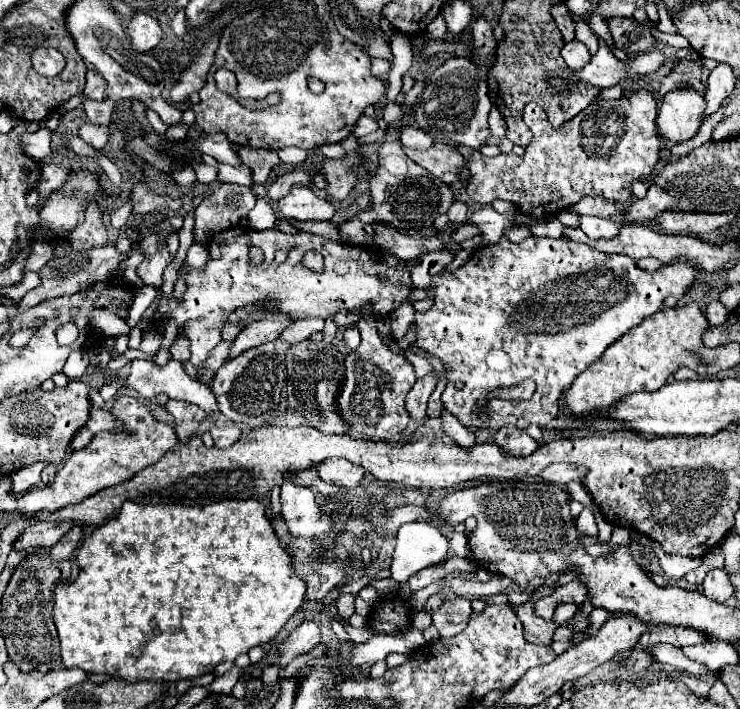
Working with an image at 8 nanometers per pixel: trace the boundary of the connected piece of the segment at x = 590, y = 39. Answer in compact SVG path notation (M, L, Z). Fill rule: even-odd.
M569 13L569 15L573 17L573 21L577 21L577 33L575 33L575 37L577 37L581 43L585 43L587 49L591 51L591 55L593 55L593 49L599 47L599 41L597 41L595 33L587 27L587 23L585 23L579 15L575 15L575 13Z

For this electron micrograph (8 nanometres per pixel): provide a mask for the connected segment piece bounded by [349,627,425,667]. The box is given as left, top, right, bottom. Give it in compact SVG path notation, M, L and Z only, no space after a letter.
M411 627L399 633L379 633L371 641L357 645L349 659L349 665L373 665L379 659L385 659L389 653L411 655L413 651L425 645L423 632Z

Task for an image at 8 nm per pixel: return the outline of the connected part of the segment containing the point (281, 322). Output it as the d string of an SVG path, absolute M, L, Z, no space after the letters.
M273 311L267 319L261 321L253 321L249 323L235 339L235 345L231 347L231 359L237 357L241 351L249 349L249 347L257 347L263 345L267 341L273 341L281 335L281 331L285 331L293 321L289 321L289 317L285 317L285 313L277 313Z

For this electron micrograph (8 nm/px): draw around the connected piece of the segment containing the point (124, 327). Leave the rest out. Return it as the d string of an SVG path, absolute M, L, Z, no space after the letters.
M93 309L89 315L91 315L91 327L99 335L115 335L115 337L119 337L123 333L129 333L127 321L123 321L121 317L117 317L109 309Z

